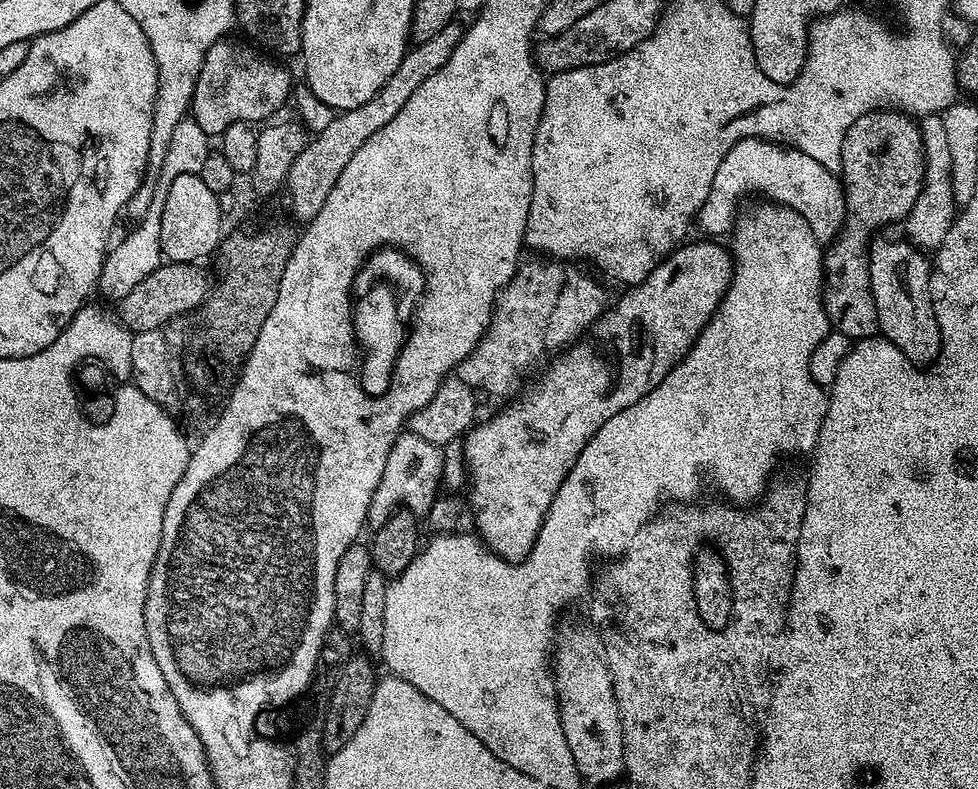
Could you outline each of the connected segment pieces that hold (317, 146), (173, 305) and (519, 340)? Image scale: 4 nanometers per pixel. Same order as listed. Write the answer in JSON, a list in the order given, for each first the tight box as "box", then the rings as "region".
[{"box":[286,22,462,222],"region":[[[453,22],[447,24],[438,34],[434,34],[429,40],[419,41],[415,46],[409,47],[407,54],[398,62],[398,70],[390,74],[390,82],[370,102],[363,106],[354,106],[354,110],[346,110],[333,115],[333,120],[317,134],[307,141],[307,147],[294,159],[290,166],[286,181],[286,191],[288,190],[288,208],[292,211],[293,221],[307,222],[322,210],[322,202],[326,202],[326,197],[330,195],[330,190],[334,190],[334,182],[338,182],[338,177],[342,175],[342,170],[362,150],[362,145],[370,139],[373,134],[378,134],[386,122],[392,121],[398,115],[398,110],[406,106],[406,101],[414,95],[414,90],[430,78],[442,66],[446,66],[446,58],[454,50],[454,46],[459,42],[462,35],[461,25]]]},{"box":[118,263,210,334],"region":[[[161,263],[160,267],[146,274],[146,278],[142,278],[142,282],[138,282],[138,286],[134,286],[134,290],[126,294],[126,298],[118,302],[120,323],[125,324],[135,334],[164,328],[175,316],[184,316],[187,312],[193,313],[199,309],[210,291],[210,279],[208,280],[207,274],[200,267],[199,263]]]},{"box":[455,258,566,397],"region":[[[551,258],[532,259],[536,260],[525,259],[516,265],[514,278],[510,278],[496,298],[496,309],[492,312],[488,331],[479,346],[456,367],[455,375],[466,382],[466,386],[481,393],[515,397],[516,383],[539,362],[540,355],[545,355],[546,326],[558,302],[558,294],[562,294],[566,268]]]}]

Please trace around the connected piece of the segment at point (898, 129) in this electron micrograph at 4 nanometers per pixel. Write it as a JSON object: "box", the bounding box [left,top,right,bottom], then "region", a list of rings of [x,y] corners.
{"box":[824,110,925,341],"region":[[[881,110],[879,112],[871,112],[862,118],[858,118],[858,122],[854,122],[854,126],[850,126],[850,130],[846,130],[846,138],[844,139],[844,149],[842,150],[842,166],[839,170],[839,177],[842,181],[844,190],[844,210],[845,218],[844,225],[840,227],[840,233],[836,235],[835,240],[827,245],[824,252],[824,307],[828,310],[828,319],[831,327],[836,328],[844,336],[849,336],[849,341],[866,340],[870,336],[877,335],[880,330],[878,322],[878,306],[874,306],[874,290],[870,286],[870,266],[868,265],[868,250],[877,235],[879,228],[884,228],[887,224],[892,224],[895,220],[904,222],[911,210],[914,209],[914,204],[918,200],[919,192],[924,184],[924,169],[925,156],[923,148],[923,140],[921,134],[921,125],[917,123],[913,117],[906,112],[897,112],[895,110]]]}

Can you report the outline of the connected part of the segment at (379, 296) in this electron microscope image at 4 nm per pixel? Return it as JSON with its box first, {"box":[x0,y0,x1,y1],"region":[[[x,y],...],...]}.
{"box":[352,281,406,399],"region":[[[377,281],[368,294],[360,296],[353,305],[352,329],[361,348],[357,373],[359,389],[369,399],[380,397],[389,389],[396,360],[406,339],[406,324],[404,328],[403,323],[397,293],[389,283]]]}

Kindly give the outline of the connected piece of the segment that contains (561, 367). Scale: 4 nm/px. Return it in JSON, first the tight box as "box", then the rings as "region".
{"box":[463,238,734,561],"region":[[[699,238],[693,244],[684,242],[679,245],[671,254],[666,257],[662,263],[654,269],[650,275],[640,284],[631,285],[627,289],[628,292],[620,301],[613,303],[611,307],[605,311],[604,315],[576,341],[571,345],[568,356],[556,360],[544,373],[540,376],[540,381],[525,394],[519,398],[513,399],[509,408],[501,410],[497,416],[492,416],[488,421],[477,423],[463,437],[464,444],[464,460],[468,463],[468,492],[466,491],[466,499],[470,505],[471,511],[476,512],[476,528],[484,545],[494,554],[498,554],[504,560],[517,561],[524,560],[530,554],[530,550],[536,545],[538,538],[538,530],[542,526],[544,516],[550,510],[550,502],[554,502],[554,494],[558,494],[558,486],[562,486],[562,482],[566,478],[566,474],[570,474],[570,470],[574,466],[574,462],[578,458],[578,454],[582,454],[582,450],[586,446],[586,442],[590,442],[590,438],[594,438],[594,434],[598,434],[598,430],[608,421],[614,414],[622,414],[622,410],[626,410],[630,406],[634,406],[642,398],[646,398],[646,394],[650,394],[650,390],[654,390],[666,378],[666,374],[670,374],[670,370],[676,364],[684,361],[684,356],[692,349],[694,342],[702,334],[702,330],[710,321],[712,316],[718,310],[718,306],[724,300],[724,291],[730,286],[732,274],[734,271],[734,257],[727,247],[724,248],[712,238]]]}

